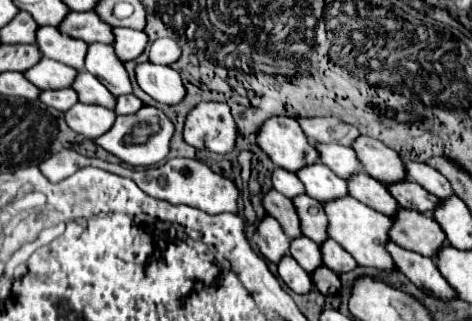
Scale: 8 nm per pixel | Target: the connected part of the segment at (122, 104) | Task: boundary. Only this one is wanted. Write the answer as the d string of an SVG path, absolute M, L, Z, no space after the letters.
M125 94L125 96L119 96L115 100L115 112L117 114L135 114L141 106L143 106L143 102L133 94Z

